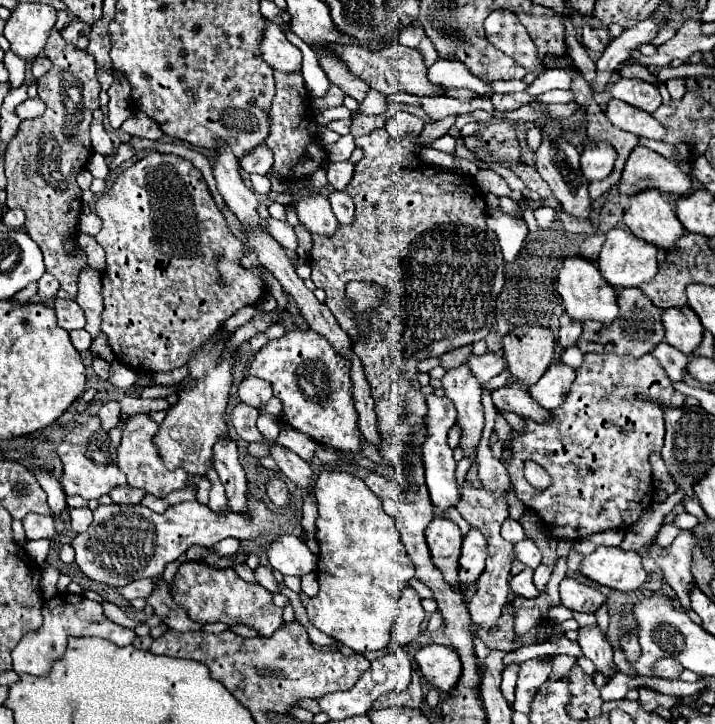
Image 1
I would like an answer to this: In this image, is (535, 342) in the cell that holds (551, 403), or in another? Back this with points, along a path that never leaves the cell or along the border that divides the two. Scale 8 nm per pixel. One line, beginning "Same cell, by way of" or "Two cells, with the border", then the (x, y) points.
Two cells, with the border (527, 388), (535, 385), (548, 370), (548, 367), (553, 362), (556, 362), (557, 359)

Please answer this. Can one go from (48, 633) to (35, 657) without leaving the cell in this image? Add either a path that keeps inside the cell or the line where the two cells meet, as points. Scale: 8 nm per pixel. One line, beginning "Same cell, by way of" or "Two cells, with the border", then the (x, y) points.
Same cell, by way of (35, 644)

